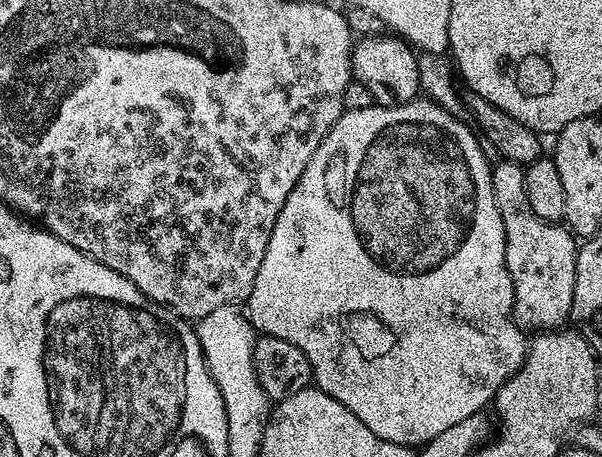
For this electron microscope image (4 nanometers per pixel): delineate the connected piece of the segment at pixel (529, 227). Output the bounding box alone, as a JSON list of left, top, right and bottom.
[491,159,578,333]

